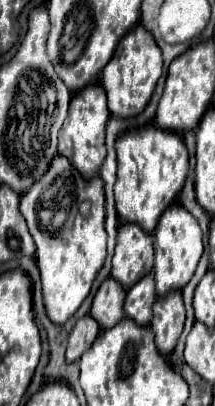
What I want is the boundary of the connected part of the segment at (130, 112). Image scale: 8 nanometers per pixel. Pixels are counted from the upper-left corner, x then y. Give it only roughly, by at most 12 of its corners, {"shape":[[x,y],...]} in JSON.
{"shape":[[141,24],[103,68],[111,116],[151,100],[161,50]]}

